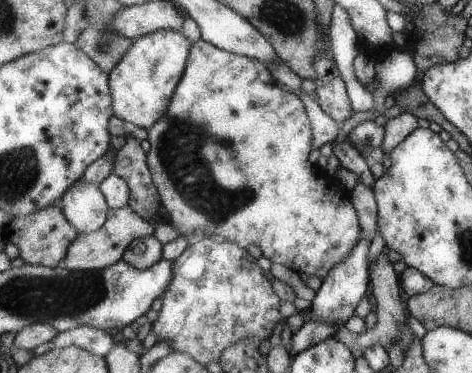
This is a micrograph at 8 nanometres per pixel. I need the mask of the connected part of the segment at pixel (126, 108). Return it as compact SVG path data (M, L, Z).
M160 29L134 39L125 54L119 59L119 62L109 70L109 88L112 89L113 114L126 123L131 123L133 127L138 126L145 130L151 127L157 119L161 119L166 114L176 84L183 76L189 51L187 38L177 34L177 31Z

